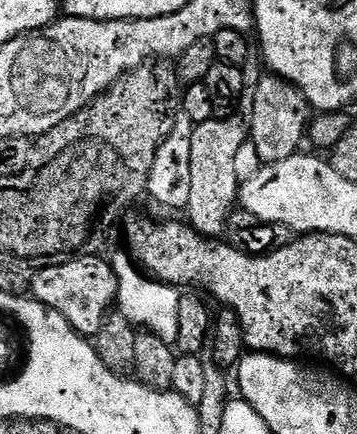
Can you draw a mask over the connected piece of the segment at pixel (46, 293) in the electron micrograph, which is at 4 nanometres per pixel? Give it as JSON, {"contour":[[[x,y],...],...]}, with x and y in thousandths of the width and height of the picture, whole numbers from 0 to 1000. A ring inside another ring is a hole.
{"contour":[[[241,590],[123,608],[84,641],[84,677],[129,710],[162,719],[232,776],[258,783],[328,703],[331,645],[311,601],[291,590]]]}

